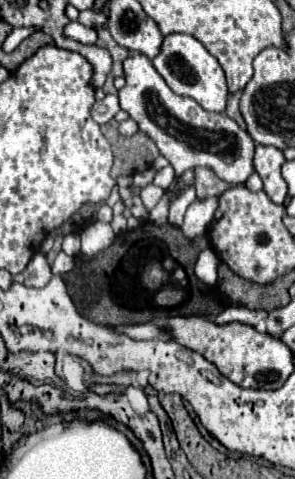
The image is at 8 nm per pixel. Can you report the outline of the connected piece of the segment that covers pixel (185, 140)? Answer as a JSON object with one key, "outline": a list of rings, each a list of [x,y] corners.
{"outline":[[[138,52],[124,60],[124,76],[126,86],[118,92],[122,110],[126,110],[130,118],[136,120],[138,128],[154,140],[160,154],[168,158],[176,174],[194,166],[206,166],[228,184],[244,184],[250,178],[254,172],[252,156],[256,144],[232,118],[222,112],[206,112],[192,98],[174,94],[168,84],[164,84],[164,78],[156,72],[152,62]]]}

